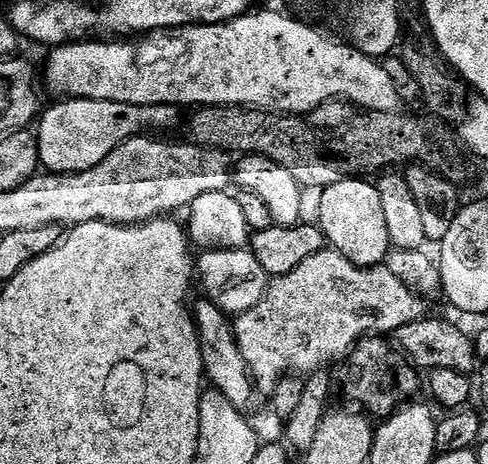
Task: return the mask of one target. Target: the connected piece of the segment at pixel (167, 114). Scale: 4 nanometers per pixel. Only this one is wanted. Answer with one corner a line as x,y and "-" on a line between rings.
62,99
54,105
50,110
41,114
40,120
36,125
36,136
38,141
39,162
41,168
50,175
65,175
68,173
83,173
88,171
92,167
96,167
104,159
108,159
108,155
112,155
112,151
116,151
116,147
120,147
126,141
129,141
131,137
141,134
143,131
150,131
146,129
156,129
159,125
174,125
178,121
177,113
180,113
179,106
177,105
162,105
162,106
130,106
120,102
100,102
100,101
86,101
75,99

